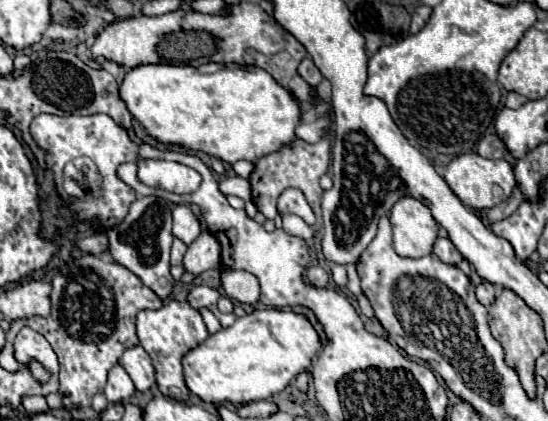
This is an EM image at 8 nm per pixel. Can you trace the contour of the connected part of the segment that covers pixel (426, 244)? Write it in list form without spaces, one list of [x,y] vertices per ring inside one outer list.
[[[401,197],[391,213],[393,247],[401,257],[423,257],[431,253],[437,239],[437,221],[431,211],[413,197]]]

